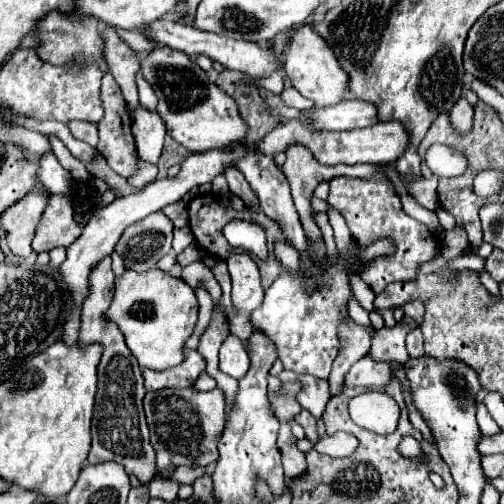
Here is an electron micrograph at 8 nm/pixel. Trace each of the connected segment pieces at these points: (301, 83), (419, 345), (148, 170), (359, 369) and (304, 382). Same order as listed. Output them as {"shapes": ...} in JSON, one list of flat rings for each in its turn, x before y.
{"shapes":[[[303,25,291,37,291,43,285,53,285,73,289,83,307,99,313,101,313,107,329,107,347,99,349,91,349,75,341,69,335,53,327,43,311,29,311,25]],[[413,329,407,335,407,351,411,357,421,357,423,355,423,335,419,329]],[[137,157,137,171,127,179,133,187,137,187,137,189,143,189,147,183,151,183,153,179,155,179,155,175,157,175,157,165,153,165,153,163,149,163,149,161,145,161,145,159,141,159,141,157]],[[369,355,359,359,345,375,345,387,381,387,391,379,391,369,387,363,375,363]],[[281,371,279,373,281,381,299,381,301,383,301,391,297,393,297,401,303,409,311,411,313,417,317,419,317,429,319,429,319,439,323,439,327,435,325,431,325,423,323,423,323,413,325,413,325,405,331,399,331,389,329,389,329,381,325,379,317,379,311,375,295,375,291,371]]]}

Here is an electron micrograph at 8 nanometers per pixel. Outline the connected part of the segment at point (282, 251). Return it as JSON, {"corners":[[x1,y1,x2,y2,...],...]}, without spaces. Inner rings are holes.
{"corners":[[277,243,275,251,277,251,277,257,281,259,281,263,283,263,283,267,287,271,297,271,299,269,299,253,293,247,287,247,283,243]]}

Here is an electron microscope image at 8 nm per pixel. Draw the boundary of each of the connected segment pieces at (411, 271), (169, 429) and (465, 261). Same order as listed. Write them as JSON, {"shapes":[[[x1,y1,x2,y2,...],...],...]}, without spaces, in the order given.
{"shapes":[[[381,173,373,175,369,179,345,177,345,175,333,177,327,203,345,217,347,227,351,229,351,235,355,239,359,239,361,245,367,245,383,235,389,235,395,241,395,245,397,245,395,257,375,259,375,263,371,263,371,267,365,267,361,271,361,279,373,289,373,293,381,293,389,283,415,280,419,267,425,261,429,261,435,255,435,251,439,249,439,243,433,237,433,233,423,223,411,219,403,211,401,201,391,187,391,181]],[[187,387,151,391,145,395,143,405,151,429,151,445,157,453,157,471,165,471,171,465,205,467,217,461,217,441,225,427,225,393,221,389,195,391]],[[461,255,461,257,453,259,451,265,453,265,455,269,459,269,459,271,463,271,463,269,473,269,473,271,481,273,481,271,485,269,485,259,479,257,479,255]]]}

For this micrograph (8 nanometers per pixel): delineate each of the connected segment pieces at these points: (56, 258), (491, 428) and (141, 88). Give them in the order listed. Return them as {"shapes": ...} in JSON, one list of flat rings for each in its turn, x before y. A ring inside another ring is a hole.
{"shapes":[[[55,247,53,251,49,251,49,255,51,255,51,263,49,263,51,275,55,275,55,271,59,269,59,265,65,261,65,247]],[[479,397,479,407,477,407,477,423,479,423,479,429,485,437,493,437,497,431,501,433,501,427,491,419,487,407,483,405,483,397]],[[140,70,136,74,136,83,140,104,150,111,156,112,158,104,157,96,155,95,153,87,144,79]]]}

